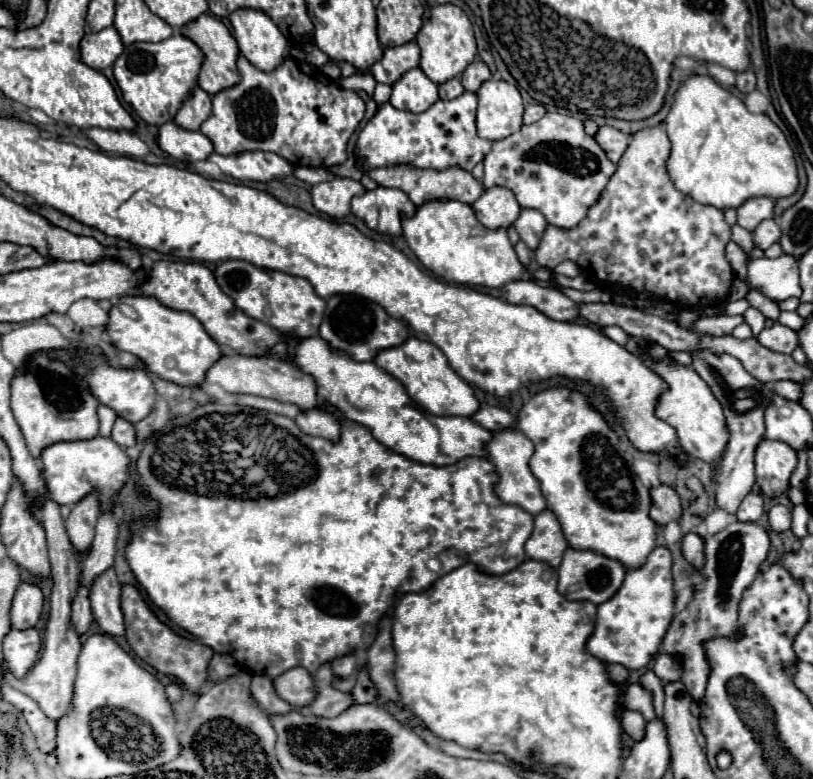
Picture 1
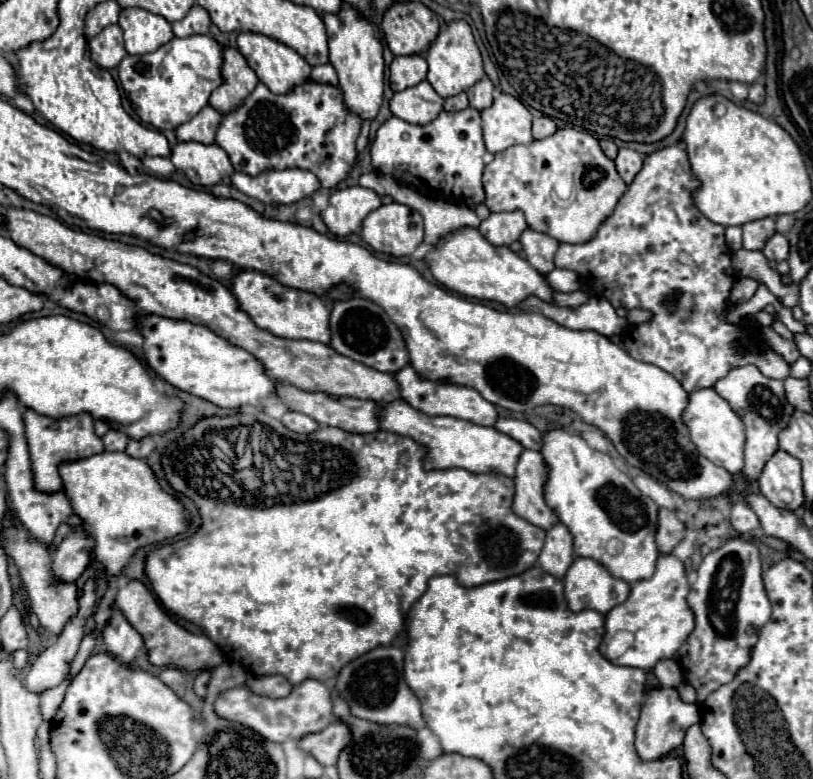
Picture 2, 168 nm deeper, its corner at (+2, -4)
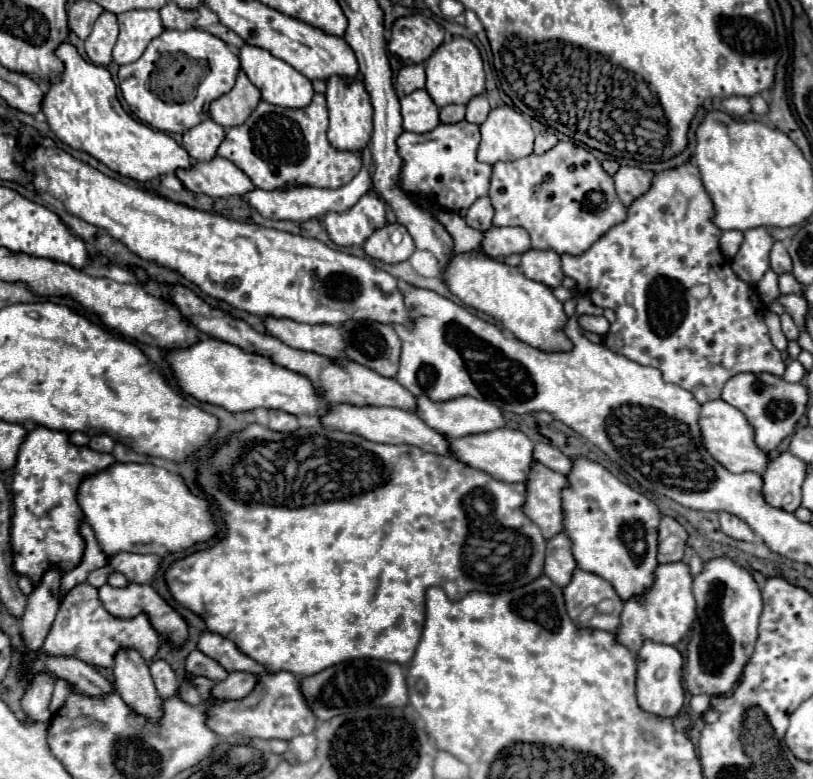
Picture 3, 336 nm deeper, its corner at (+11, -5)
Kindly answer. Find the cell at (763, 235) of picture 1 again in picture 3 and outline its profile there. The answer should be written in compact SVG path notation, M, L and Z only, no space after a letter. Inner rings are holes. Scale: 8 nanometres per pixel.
M776 241L770 253L770 269L776 271L778 275L782 273L790 273L792 271L792 259L788 255L788 249L782 241Z

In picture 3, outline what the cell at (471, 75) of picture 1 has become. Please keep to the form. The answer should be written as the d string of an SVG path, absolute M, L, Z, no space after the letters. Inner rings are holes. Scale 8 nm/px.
M478 95L476 99L470 99L470 103L466 105L466 121L480 125L488 117L488 111L490 111L488 97L486 95Z

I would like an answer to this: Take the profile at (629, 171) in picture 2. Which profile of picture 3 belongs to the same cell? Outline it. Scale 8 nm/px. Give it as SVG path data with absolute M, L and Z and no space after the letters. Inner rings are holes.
M620 167L614 175L616 193L622 199L622 203L628 207L634 199L644 195L652 185L652 175L638 169L638 167Z

